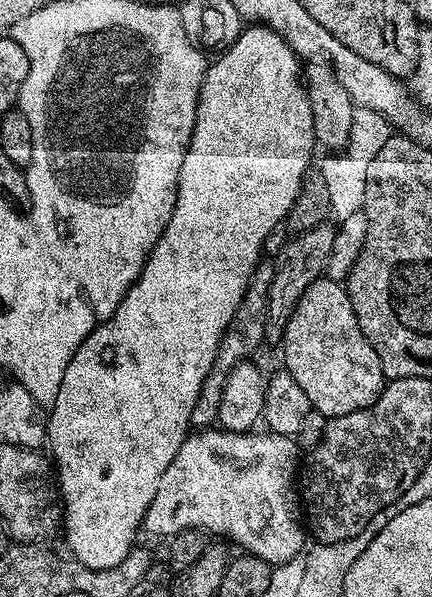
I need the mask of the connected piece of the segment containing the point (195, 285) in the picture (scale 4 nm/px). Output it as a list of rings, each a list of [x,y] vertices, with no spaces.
[[[261,23],[251,24],[243,28],[233,41],[225,46],[224,51],[209,62],[202,86],[198,92],[196,107],[196,123],[186,145],[184,163],[178,176],[176,203],[172,211],[172,219],[168,219],[168,227],[160,235],[160,239],[152,247],[140,275],[124,295],[124,299],[116,307],[116,311],[102,325],[97,325],[80,343],[76,355],[72,355],[72,363],[64,367],[64,379],[60,379],[60,391],[56,391],[56,399],[48,409],[46,421],[46,436],[48,449],[54,452],[53,464],[56,466],[56,480],[62,495],[64,510],[64,540],[66,546],[84,563],[84,567],[107,569],[116,567],[135,548],[134,541],[142,529],[142,520],[146,517],[148,507],[152,503],[152,495],[156,495],[156,487],[160,483],[162,473],[168,471],[172,459],[176,459],[176,451],[184,443],[191,432],[190,416],[192,407],[196,407],[196,399],[200,395],[200,387],[212,371],[212,363],[218,354],[220,339],[232,323],[240,303],[244,299],[250,280],[258,269],[262,257],[262,244],[274,233],[277,225],[281,226],[290,213],[290,208],[296,203],[296,195],[302,186],[302,178],[307,176],[310,156],[316,150],[314,139],[314,124],[312,123],[312,107],[308,103],[308,95],[303,78],[300,76],[300,59],[286,45],[286,41],[271,29]]]

